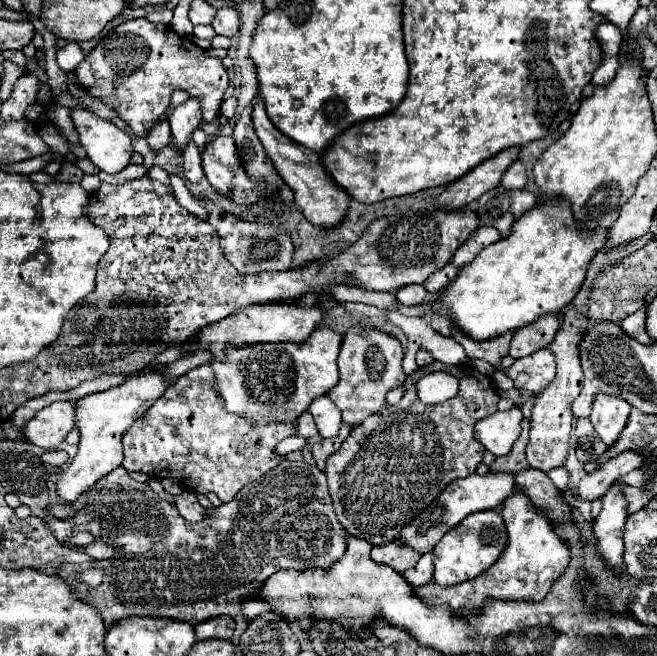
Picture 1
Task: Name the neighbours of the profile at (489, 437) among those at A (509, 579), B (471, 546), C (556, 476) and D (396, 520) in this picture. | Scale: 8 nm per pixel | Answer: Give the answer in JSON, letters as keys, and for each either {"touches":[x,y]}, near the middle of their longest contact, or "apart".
{"A":"apart","B":"apart","C":"apart","D":{"touches":[473,430]}}

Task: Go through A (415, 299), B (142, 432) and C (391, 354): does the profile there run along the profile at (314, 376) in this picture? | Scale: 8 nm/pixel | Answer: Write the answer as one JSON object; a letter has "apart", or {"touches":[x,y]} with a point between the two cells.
{"A":"apart","B":{"touches":[237,413]},"C":{"touches":[337,364]}}

